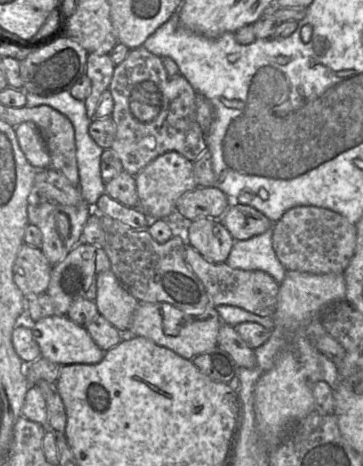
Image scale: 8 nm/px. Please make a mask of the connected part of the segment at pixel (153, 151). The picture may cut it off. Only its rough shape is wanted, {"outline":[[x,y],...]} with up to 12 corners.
{"outline":[[143,46],[115,66],[109,149],[136,176],[206,151],[197,92]]}

